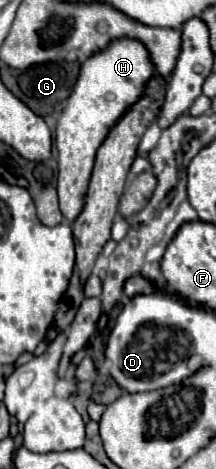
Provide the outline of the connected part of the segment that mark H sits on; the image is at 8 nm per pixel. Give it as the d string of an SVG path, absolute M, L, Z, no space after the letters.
M131 38L113 40L103 52L91 56L79 72L77 84L59 114L55 130L55 147L59 152L59 208L63 216L73 222L85 204L85 194L93 170L95 152L105 140L109 128L125 114L125 110L139 100L147 80L155 74L145 46Z

